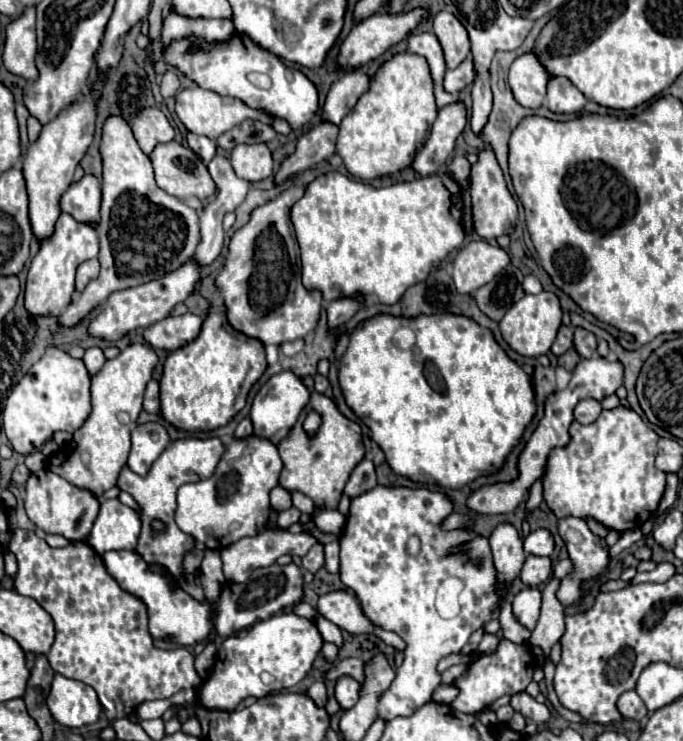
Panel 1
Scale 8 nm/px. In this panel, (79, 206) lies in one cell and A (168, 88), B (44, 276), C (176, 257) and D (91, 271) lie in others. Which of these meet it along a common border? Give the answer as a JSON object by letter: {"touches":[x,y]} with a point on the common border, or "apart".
{"A":"apart","B":{"touches":[78,219]},"C":{"touches":[100,202]},"D":"apart"}

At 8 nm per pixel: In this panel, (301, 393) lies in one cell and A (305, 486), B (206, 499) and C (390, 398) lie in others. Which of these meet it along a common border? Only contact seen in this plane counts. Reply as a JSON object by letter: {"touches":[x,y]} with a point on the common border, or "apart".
{"A":{"touches":[297,419]},"B":{"touches":[265,438]},"C":"apart"}

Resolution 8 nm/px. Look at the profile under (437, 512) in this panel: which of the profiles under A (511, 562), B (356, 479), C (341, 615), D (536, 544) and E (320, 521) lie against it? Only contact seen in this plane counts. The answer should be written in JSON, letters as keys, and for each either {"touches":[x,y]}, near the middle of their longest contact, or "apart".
{"A":{"touches":[495,572]},"B":{"touches":[364,492]},"C":{"touches":[374,623]},"D":"apart","E":{"touches":[343,526]}}

